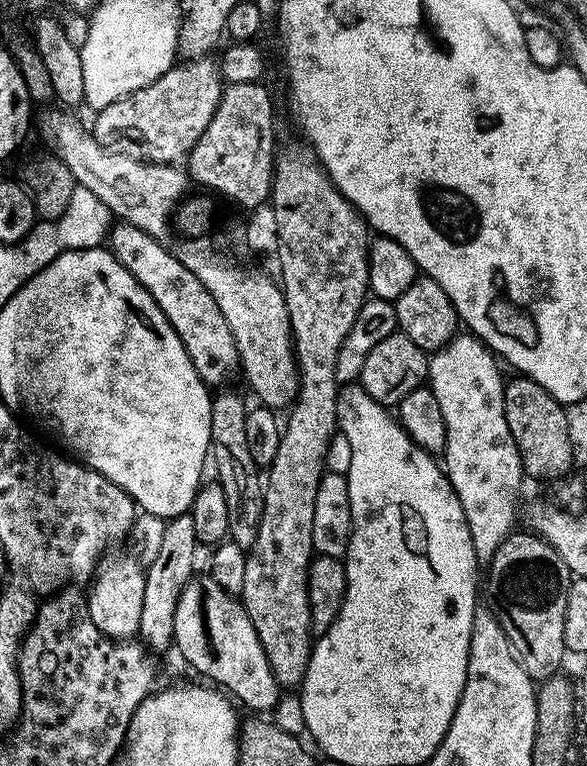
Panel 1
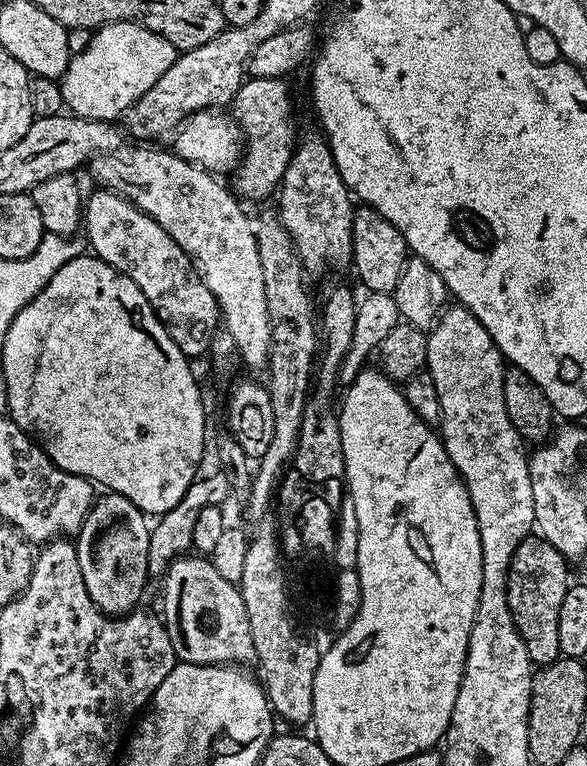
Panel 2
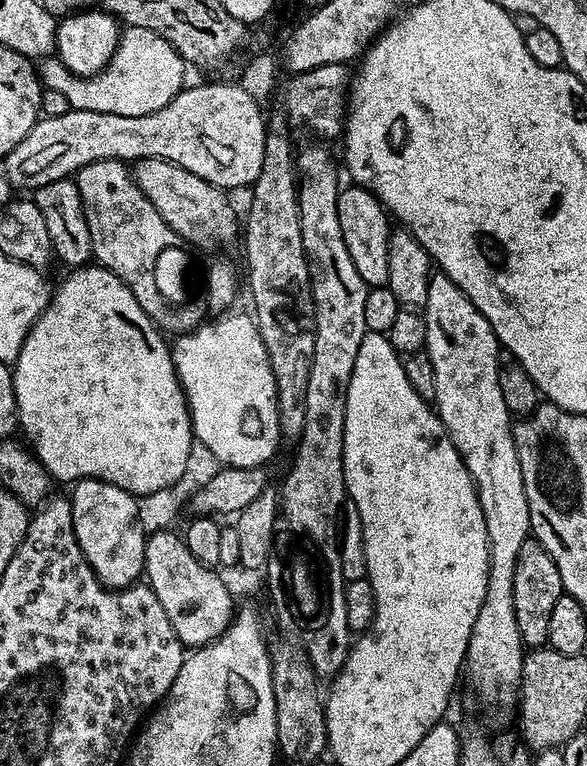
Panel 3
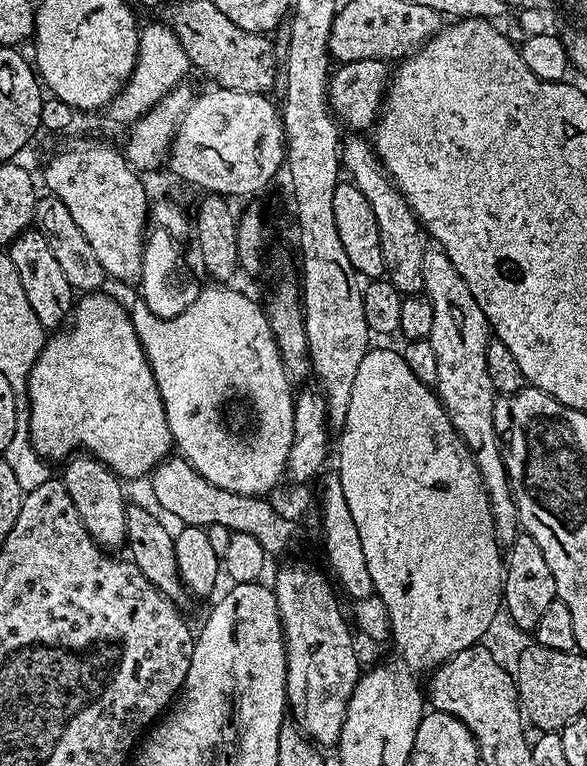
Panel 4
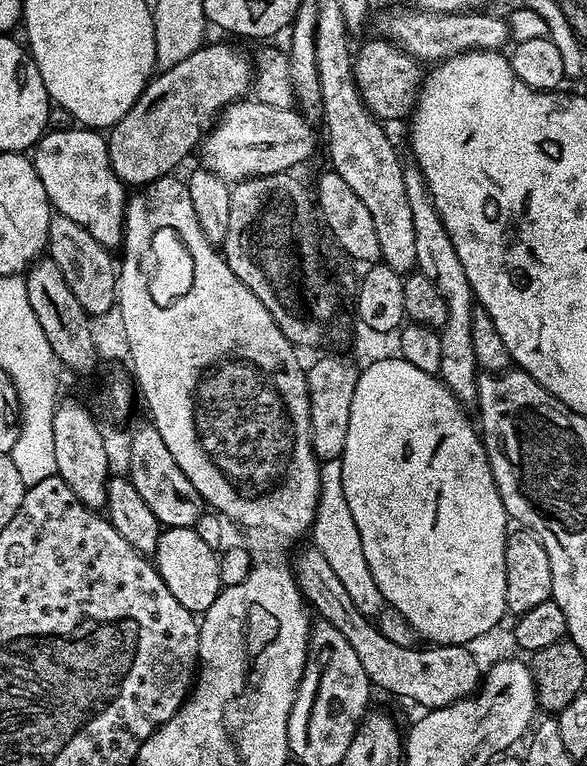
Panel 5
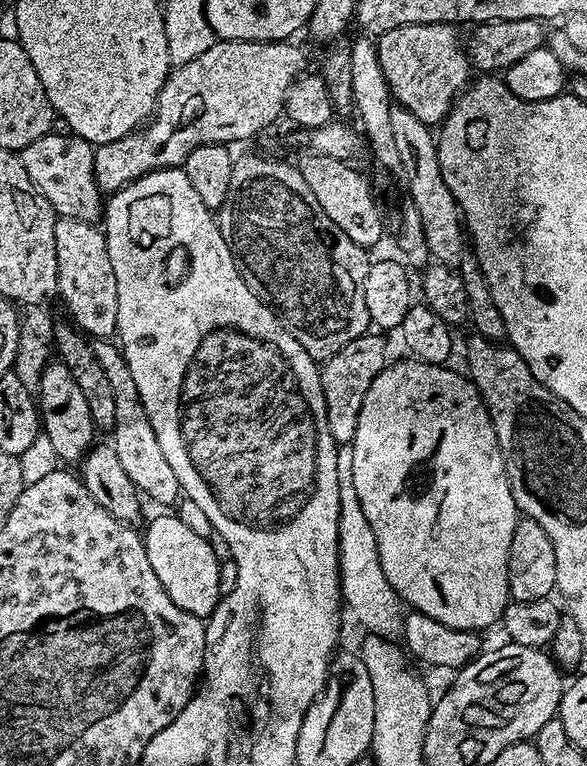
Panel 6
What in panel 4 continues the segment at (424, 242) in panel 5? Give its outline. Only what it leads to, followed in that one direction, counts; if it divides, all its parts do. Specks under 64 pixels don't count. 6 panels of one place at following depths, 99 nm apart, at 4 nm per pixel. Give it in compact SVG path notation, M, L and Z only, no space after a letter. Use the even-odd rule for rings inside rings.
M439 246L425 247L422 254L422 282L423 295L427 296L430 306L434 306L434 326L430 326L427 338L434 346L434 354L438 358L438 378L434 391L454 430L472 452L488 491L496 539L501 545L507 546L518 534L520 519L502 462L500 439L494 430L494 402L498 393L490 382L490 374L486 374L486 346L490 339L488 319L482 314L482 306L474 302L470 286L462 282L462 274L454 270L454 262L450 262L450 258Z

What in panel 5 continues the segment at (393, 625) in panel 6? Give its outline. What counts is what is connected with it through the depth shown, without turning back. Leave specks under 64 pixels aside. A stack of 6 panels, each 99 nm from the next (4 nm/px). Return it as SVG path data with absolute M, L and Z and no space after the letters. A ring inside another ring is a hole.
M325 460L321 463L320 493L310 529L310 540L322 552L322 557L326 558L327 564L334 570L358 610L369 618L379 616L386 605L382 590L378 590L378 582L374 582L374 574L370 574L366 554L362 554L362 538L358 538L358 526L354 526L350 505L346 503L346 494L342 491L342 466L339 460Z

